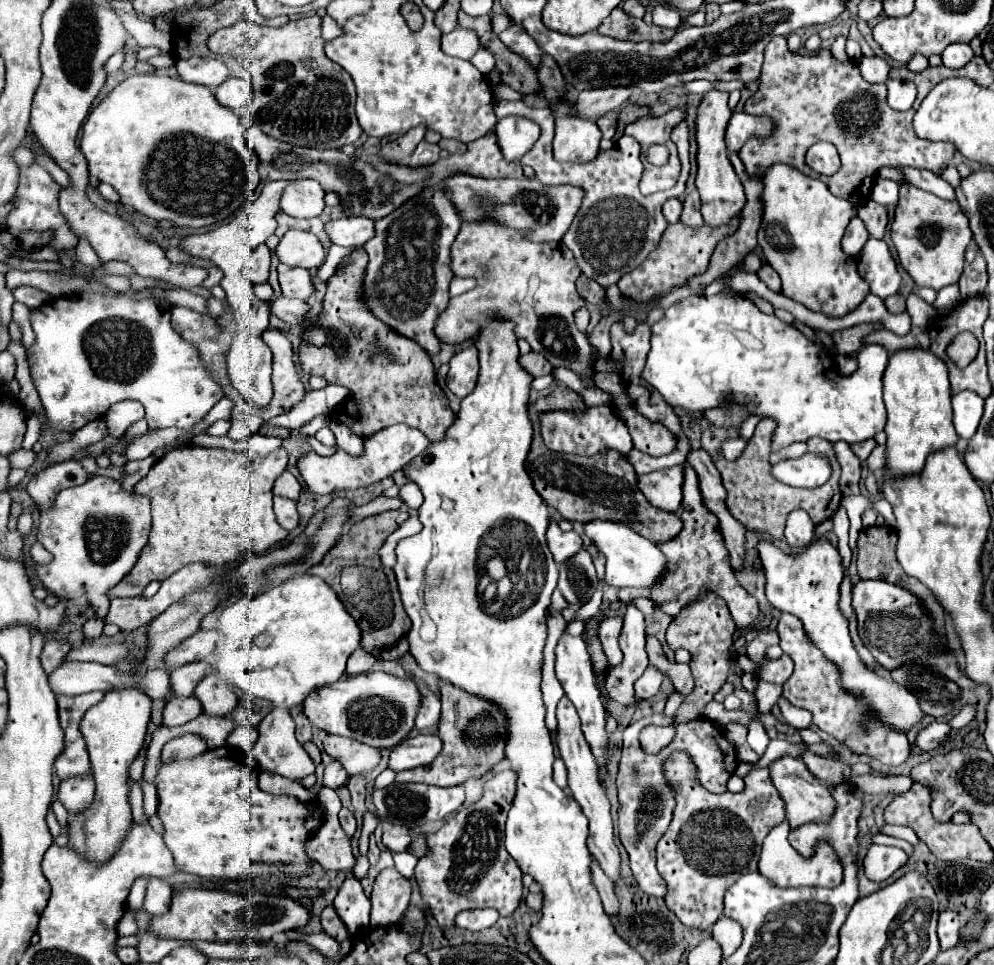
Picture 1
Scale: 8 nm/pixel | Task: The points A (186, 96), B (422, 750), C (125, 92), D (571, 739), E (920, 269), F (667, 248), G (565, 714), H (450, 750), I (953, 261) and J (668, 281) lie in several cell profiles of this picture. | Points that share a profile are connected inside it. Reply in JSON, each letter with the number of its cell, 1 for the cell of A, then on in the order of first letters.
{"A":1,"B":2,"C":1,"D":3,"E":4,"F":5,"G":3,"H":6,"I":4,"J":5}

